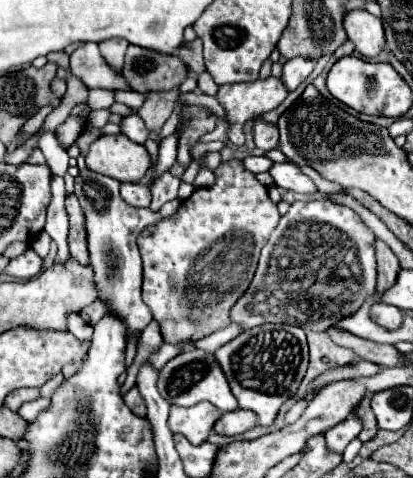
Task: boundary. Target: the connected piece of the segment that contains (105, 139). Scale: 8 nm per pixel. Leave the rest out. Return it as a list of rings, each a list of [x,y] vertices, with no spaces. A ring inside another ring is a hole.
[[[103,134],[91,144],[85,164],[119,182],[141,182],[151,168],[151,156],[143,144],[131,142],[125,134]]]

